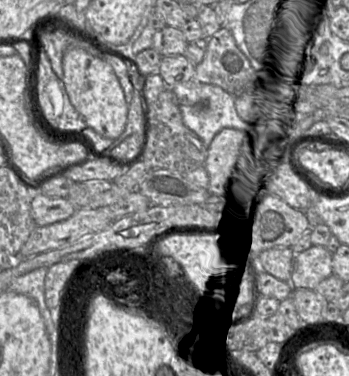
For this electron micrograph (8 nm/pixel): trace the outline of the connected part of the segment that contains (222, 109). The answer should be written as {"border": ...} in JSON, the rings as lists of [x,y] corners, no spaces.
{"border":[[[193,79],[171,88],[178,99],[184,124],[202,139],[206,147],[224,128],[233,128],[244,133],[254,134],[255,138],[259,140],[259,128],[238,114],[235,96],[221,87]]]}

